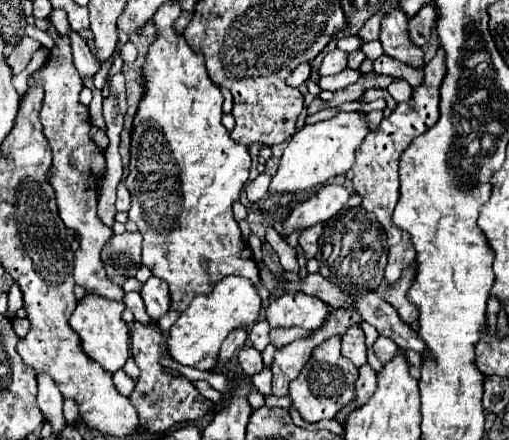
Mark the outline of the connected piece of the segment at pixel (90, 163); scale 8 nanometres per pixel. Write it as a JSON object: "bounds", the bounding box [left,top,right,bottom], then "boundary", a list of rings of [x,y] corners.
{"bounds":[33,17,125,301],"boundary":[[[49,17],[47,21],[49,21],[47,33],[53,37],[55,47],[51,49],[51,55],[45,61],[45,65],[33,73],[33,79],[39,79],[45,89],[41,125],[53,151],[49,181],[55,189],[59,217],[69,229],[77,231],[81,237],[81,245],[75,251],[75,273],[73,273],[75,283],[81,285],[87,293],[103,295],[113,301],[123,301],[125,291],[105,275],[105,267],[99,257],[101,249],[113,235],[113,231],[105,227],[97,217],[97,185],[105,175],[105,155],[103,155],[103,149],[97,143],[93,143],[93,139],[89,137],[89,129],[91,129],[89,109],[79,101],[83,79],[73,67],[71,39],[67,39],[67,35],[61,35]]]}

